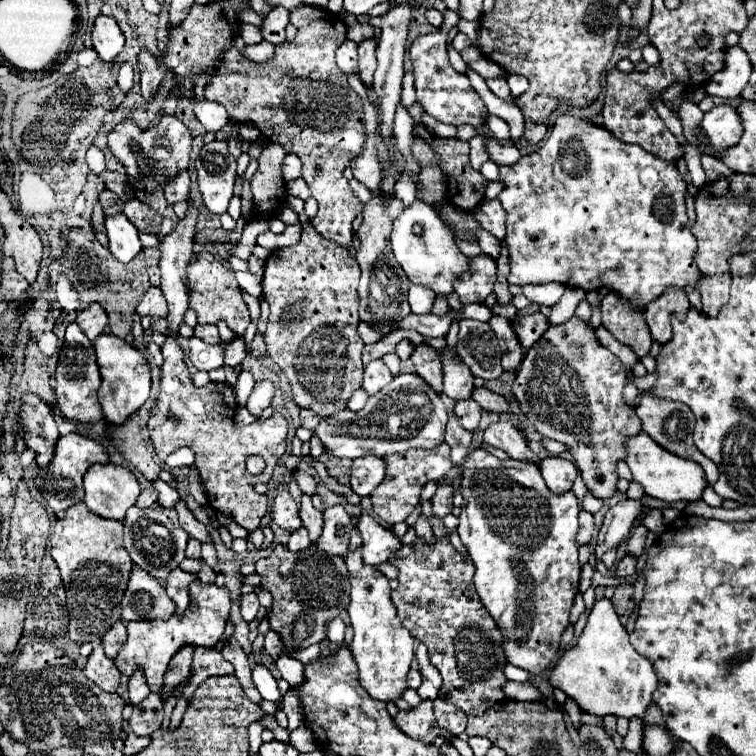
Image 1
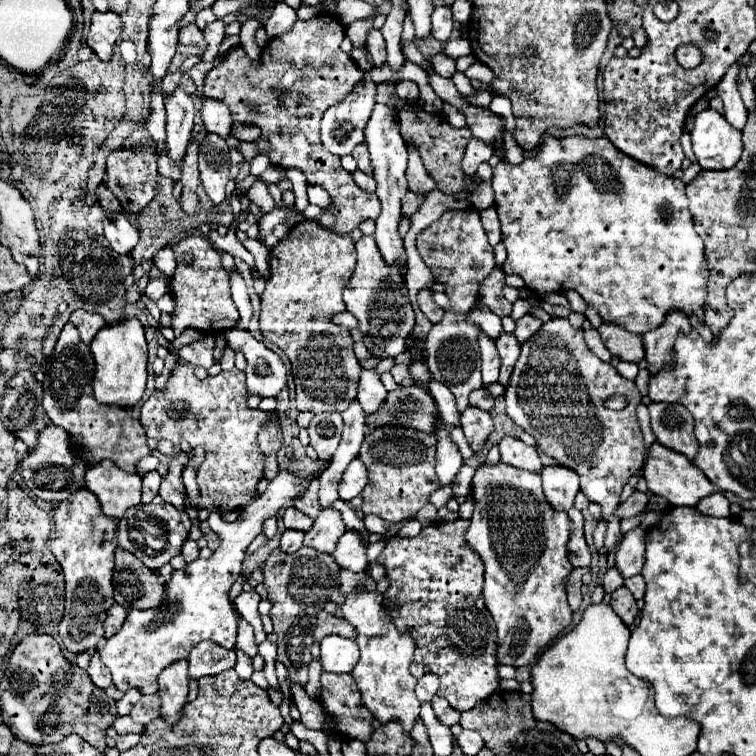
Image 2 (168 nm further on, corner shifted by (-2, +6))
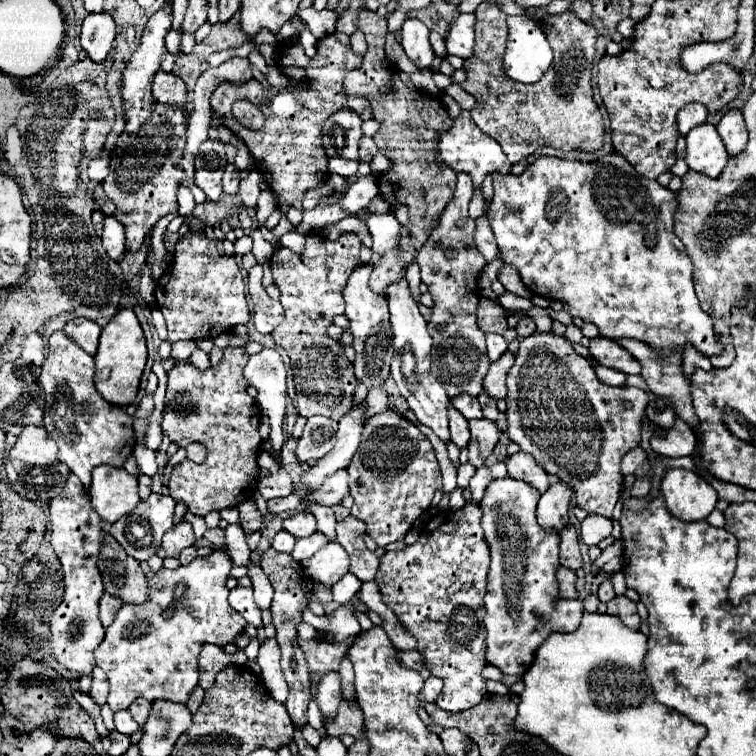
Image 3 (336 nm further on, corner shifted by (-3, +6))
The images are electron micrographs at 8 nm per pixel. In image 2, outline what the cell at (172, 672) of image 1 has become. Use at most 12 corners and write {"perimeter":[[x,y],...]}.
{"perimeter":[[188,663],[160,673],[160,717],[176,725],[188,703]]}

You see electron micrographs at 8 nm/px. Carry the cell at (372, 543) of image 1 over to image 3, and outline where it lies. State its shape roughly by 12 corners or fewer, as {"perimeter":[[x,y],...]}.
{"perimeter":[[327,543],[303,563],[307,577],[335,585],[349,573],[349,553]]}

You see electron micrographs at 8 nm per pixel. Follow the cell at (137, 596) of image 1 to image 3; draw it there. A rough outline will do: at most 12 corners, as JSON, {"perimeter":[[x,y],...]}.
{"perimeter":[[105,533],[97,567],[107,593],[147,601],[147,577]]}

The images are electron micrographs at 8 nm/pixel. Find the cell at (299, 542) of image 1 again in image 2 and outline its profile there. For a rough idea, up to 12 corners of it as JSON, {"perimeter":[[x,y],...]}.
{"perimeter":[[284,531],[280,549],[294,553],[302,547],[304,533]]}

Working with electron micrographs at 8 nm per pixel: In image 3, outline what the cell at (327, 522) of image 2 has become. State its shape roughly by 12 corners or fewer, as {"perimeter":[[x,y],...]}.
{"perimeter":[[315,531],[305,539],[297,539],[291,557],[295,561],[307,561],[329,539]]}

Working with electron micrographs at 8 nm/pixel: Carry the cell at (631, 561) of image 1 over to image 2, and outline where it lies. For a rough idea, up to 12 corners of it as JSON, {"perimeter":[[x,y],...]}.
{"perimeter":[[616,567],[602,575],[602,589],[614,593],[624,579]]}

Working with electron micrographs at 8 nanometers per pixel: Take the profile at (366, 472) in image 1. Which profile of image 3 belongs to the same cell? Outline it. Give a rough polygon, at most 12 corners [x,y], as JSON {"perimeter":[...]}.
{"perimeter":[[349,473],[333,477],[305,499],[309,503],[339,505],[349,495]]}

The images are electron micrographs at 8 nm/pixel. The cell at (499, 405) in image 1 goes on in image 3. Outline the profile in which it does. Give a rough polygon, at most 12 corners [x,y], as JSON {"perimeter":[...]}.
{"perimeter":[[459,395],[451,399],[465,419],[481,419],[477,397]]}

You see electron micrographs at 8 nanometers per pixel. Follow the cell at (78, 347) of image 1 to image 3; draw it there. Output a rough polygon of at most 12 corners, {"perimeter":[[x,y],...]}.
{"perimeter":[[65,331],[41,367],[43,427],[91,483],[123,467],[133,417],[93,383],[93,357]]}

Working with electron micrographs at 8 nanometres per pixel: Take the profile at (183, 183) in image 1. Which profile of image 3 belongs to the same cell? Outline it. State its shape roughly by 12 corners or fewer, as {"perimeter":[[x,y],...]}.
{"perimeter":[[159,71],[153,97],[165,105],[187,105],[181,77]]}

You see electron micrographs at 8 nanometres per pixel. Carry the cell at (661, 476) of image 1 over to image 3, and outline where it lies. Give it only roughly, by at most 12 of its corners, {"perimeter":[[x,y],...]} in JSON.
{"perimeter":[[667,469],[661,493],[683,521],[707,519],[717,503],[709,481]]}

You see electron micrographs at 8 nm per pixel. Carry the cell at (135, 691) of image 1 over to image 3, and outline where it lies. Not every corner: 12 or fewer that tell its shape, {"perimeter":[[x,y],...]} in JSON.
{"perimeter":[[129,709],[115,713],[115,729],[133,735],[139,725],[129,717]]}

